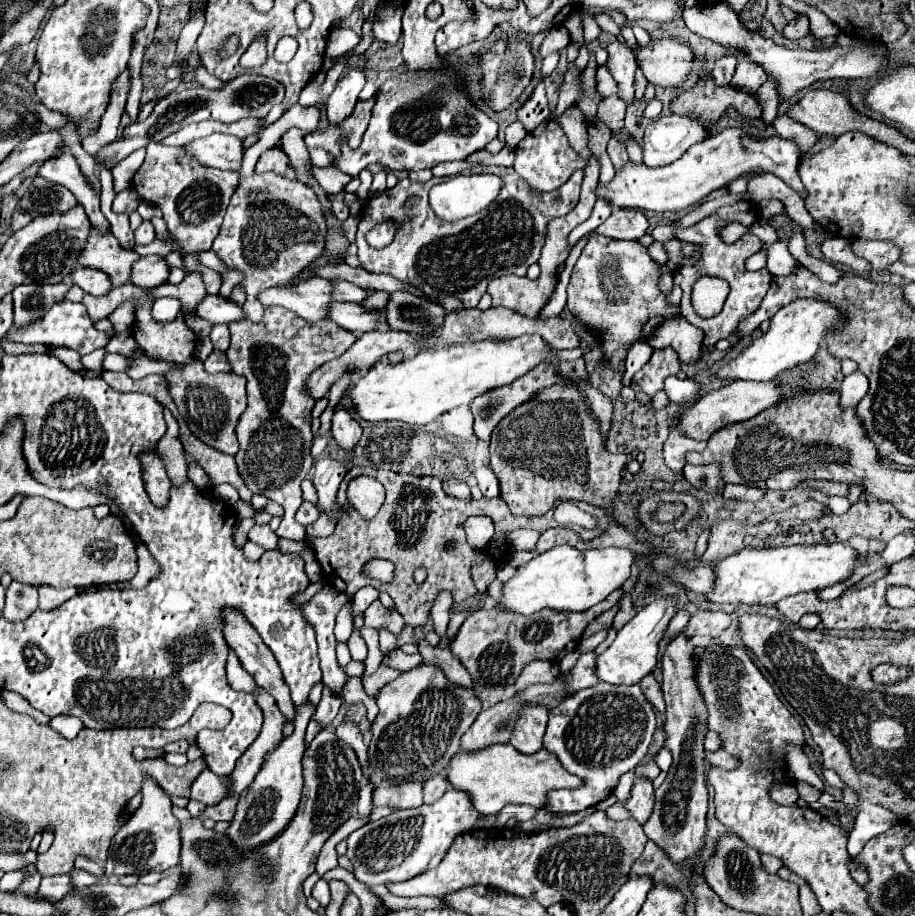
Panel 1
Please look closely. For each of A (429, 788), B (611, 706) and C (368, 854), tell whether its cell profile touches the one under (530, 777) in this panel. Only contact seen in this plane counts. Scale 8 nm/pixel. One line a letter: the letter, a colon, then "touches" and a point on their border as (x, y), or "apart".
A: touches (446, 780)
B: touches (566, 770)
C: touches (467, 798)

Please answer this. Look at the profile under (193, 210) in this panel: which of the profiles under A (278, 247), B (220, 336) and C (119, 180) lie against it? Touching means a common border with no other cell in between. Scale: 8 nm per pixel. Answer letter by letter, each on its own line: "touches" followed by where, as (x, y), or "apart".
A: touches (224, 214)
B: apart
C: touches (138, 167)

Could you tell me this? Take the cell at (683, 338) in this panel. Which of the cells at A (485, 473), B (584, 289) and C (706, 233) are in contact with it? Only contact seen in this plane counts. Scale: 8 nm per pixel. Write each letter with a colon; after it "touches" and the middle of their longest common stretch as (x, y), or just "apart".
A: apart
B: touches (661, 324)
C: touches (696, 326)

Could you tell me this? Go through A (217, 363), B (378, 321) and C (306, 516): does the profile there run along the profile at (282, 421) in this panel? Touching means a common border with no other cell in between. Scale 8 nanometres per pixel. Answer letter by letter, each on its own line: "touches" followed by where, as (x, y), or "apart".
A: touches (229, 362)
B: touches (342, 326)
C: touches (295, 515)

